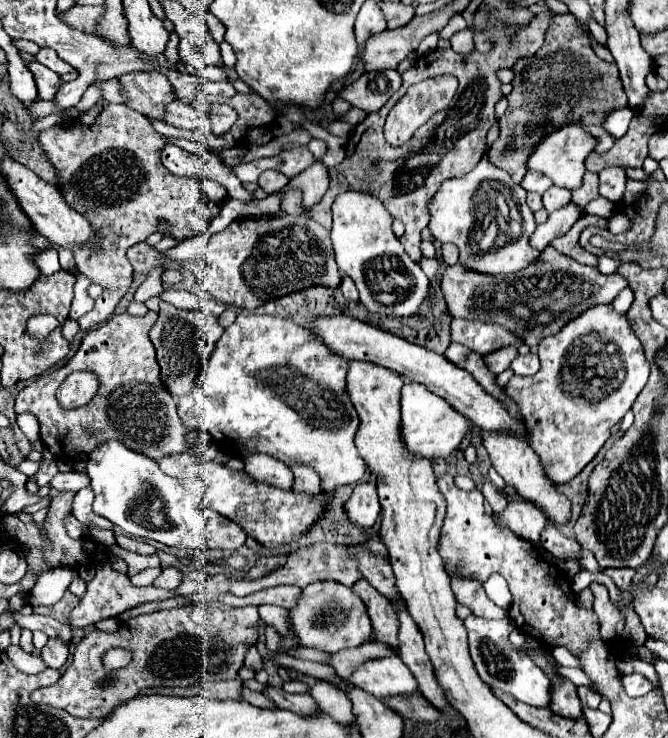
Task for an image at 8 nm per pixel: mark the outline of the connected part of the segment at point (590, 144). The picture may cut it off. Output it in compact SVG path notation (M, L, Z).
M567 123L559 129L555 129L553 133L545 135L543 141L539 143L539 147L535 147L535 151L529 155L527 159L527 169L529 171L539 171L543 175L547 175L553 185L565 187L569 191L575 191L583 185L583 175L585 175L585 159L591 151L595 151L599 139L593 137L587 131L585 123Z

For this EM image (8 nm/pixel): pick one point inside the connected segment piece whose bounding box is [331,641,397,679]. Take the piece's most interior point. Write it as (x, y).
(344, 662)

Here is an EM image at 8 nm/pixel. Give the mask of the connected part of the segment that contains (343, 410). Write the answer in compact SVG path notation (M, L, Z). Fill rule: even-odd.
M241 313L237 321L225 329L197 377L193 409L199 415L199 429L207 431L211 441L233 457L265 453L289 467L291 463L307 463L307 467L319 473L323 491L357 483L363 479L367 465L353 445L359 419L345 391L345 373L347 359L329 351L305 327L283 317Z

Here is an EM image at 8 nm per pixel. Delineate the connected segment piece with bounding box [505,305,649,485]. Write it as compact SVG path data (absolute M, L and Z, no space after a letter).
M611 305L591 307L591 311L585 311L583 315L579 315L579 319L567 323L563 331L543 339L543 343L539 343L539 359L541 369L535 375L515 375L505 385L505 389L521 407L521 415L525 417L529 433L527 441L541 457L547 479L551 479L553 485L563 485L581 473L581 469L597 455L597 451L611 437L611 427L619 419L623 419L623 415L631 409L633 401L647 383L649 363L625 315L615 313Z

